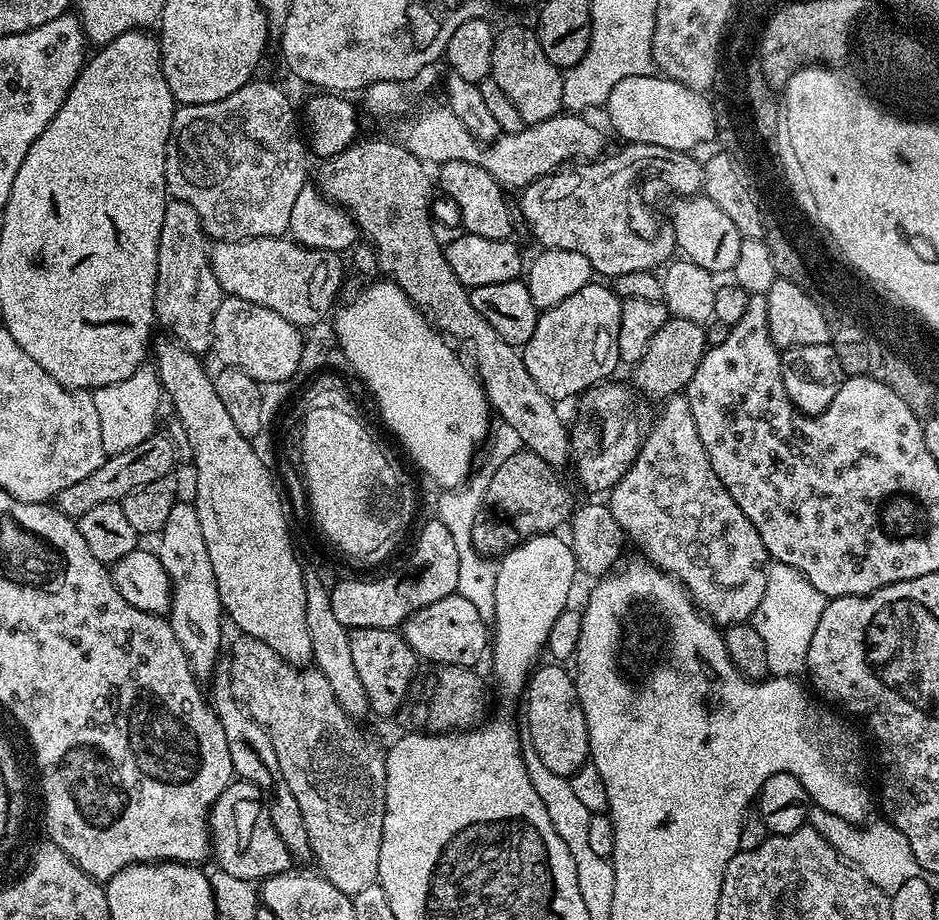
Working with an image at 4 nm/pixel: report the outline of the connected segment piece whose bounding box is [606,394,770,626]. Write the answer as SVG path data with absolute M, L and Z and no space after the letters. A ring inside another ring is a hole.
M677 394L668 397L663 401L660 413L655 413L654 419L651 421L648 429L648 436L644 439L644 445L638 450L638 458L634 458L634 462L630 466L630 470L626 470L626 474L622 474L622 478L610 490L606 503L608 508L614 514L614 518L618 522L618 526L622 529L625 537L629 541L632 540L637 544L639 551L651 561L656 568L662 569L674 579L683 584L689 596L692 597L696 607L717 626L727 626L729 624L743 624L751 621L752 615L758 610L758 602L762 602L762 594L766 594L766 570L769 566L769 554L766 546L762 542L762 538L758 534L758 530L754 530L754 526L750 522L750 518L746 518L746 514L742 514L742 510L738 506L738 502L734 502L734 498L730 498L730 494L726 490L726 486L722 486L722 482L718 478L718 474L714 474L714 466L710 466L710 458L706 454L706 446L702 446L702 438L698 438L698 426L694 426L694 414L690 414L690 402L687 395Z

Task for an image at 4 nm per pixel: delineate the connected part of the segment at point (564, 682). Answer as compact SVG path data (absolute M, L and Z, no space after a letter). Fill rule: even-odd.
M541 663L529 676L523 697L524 716L528 719L528 740L532 743L530 752L542 758L543 764L554 770L554 774L570 778L590 760L586 714L582 714L582 702L578 698L573 673L569 669L567 672L563 663L547 663Z

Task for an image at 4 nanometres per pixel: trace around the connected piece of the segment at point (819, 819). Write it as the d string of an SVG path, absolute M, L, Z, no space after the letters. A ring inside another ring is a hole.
M815 806L808 810L810 827L818 830L818 834L830 842L838 855L843 856L848 863L855 864L863 876L874 882L874 886L891 894L898 890L898 886L902 886L902 882L910 882L910 878L921 875L918 858L914 858L914 850L910 850L910 842L906 842L906 834L902 834L902 830L887 822L872 823L857 826L846 822L846 818L838 818L838 814L830 814L830 810Z

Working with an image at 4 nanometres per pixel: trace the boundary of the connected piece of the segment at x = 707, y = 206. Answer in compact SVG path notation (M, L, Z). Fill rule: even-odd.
M684 194L672 204L670 223L676 235L676 247L687 259L692 260L702 270L713 274L731 273L738 262L741 234L738 226L730 222L727 214L722 214L714 202L703 194Z

